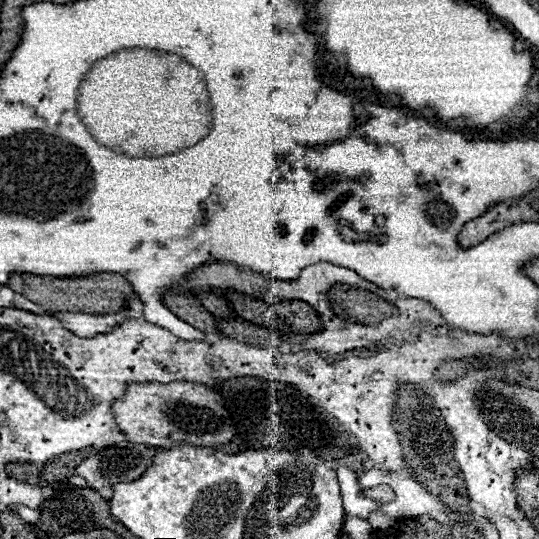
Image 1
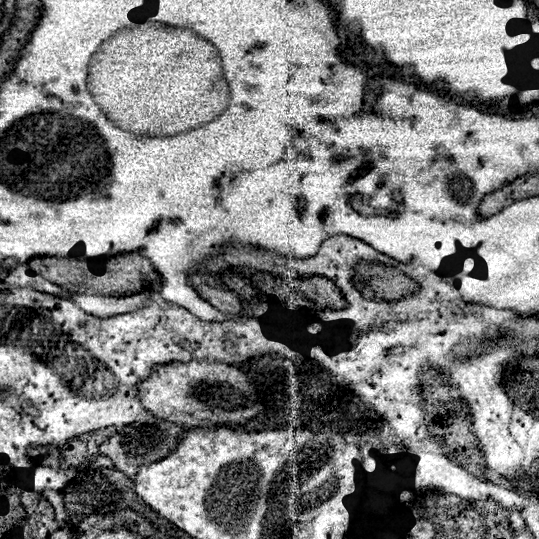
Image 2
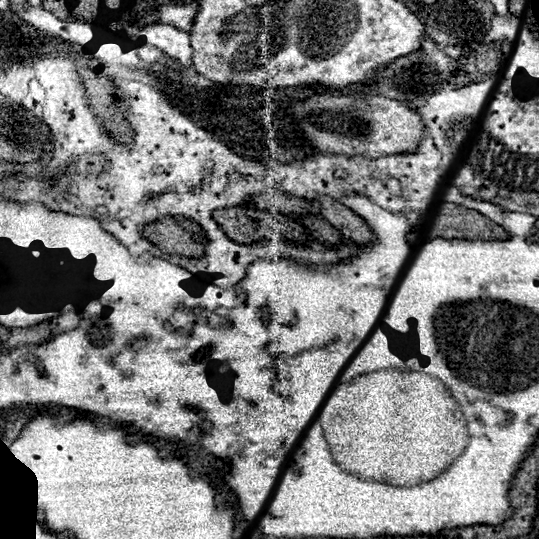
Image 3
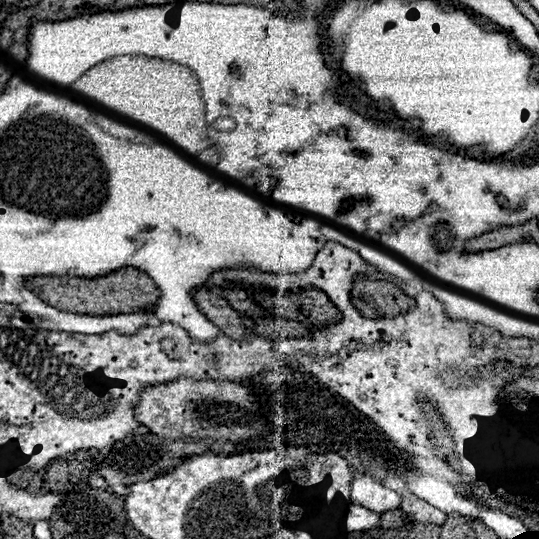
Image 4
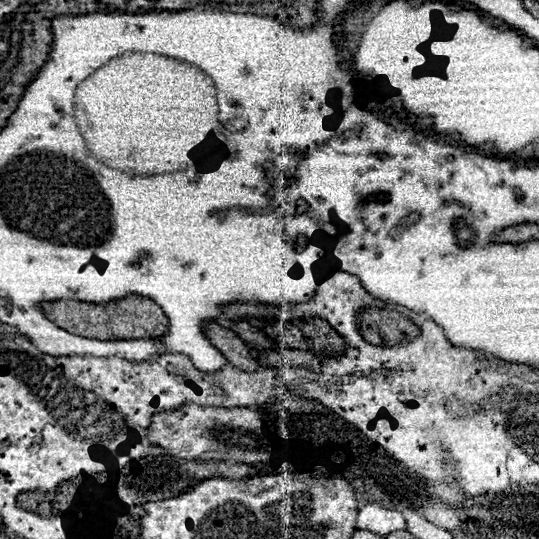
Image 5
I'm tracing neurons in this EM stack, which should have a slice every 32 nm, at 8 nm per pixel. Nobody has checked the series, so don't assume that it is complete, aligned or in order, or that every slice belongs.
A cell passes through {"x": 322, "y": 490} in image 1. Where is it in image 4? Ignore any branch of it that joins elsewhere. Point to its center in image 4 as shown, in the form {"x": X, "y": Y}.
{"x": 246, "y": 519}

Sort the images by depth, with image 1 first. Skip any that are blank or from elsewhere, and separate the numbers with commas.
1, 2, 3, 4, 5

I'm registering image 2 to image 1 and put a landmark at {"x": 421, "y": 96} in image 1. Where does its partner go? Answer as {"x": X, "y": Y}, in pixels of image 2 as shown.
{"x": 435, "y": 69}

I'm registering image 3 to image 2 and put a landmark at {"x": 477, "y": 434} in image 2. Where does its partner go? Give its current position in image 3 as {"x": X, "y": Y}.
{"x": 79, "y": 87}

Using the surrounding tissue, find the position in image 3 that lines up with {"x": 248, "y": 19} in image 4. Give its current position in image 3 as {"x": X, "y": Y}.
{"x": 286, "y": 519}

